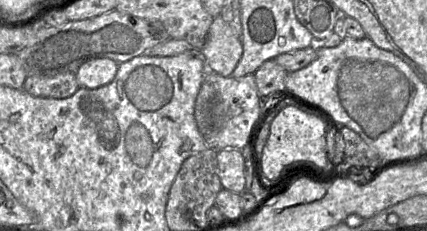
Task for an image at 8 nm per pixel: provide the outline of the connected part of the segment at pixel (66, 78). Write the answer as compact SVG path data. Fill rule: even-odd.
M68 71L54 76L27 76L22 89L37 97L67 98L79 88L75 73Z

